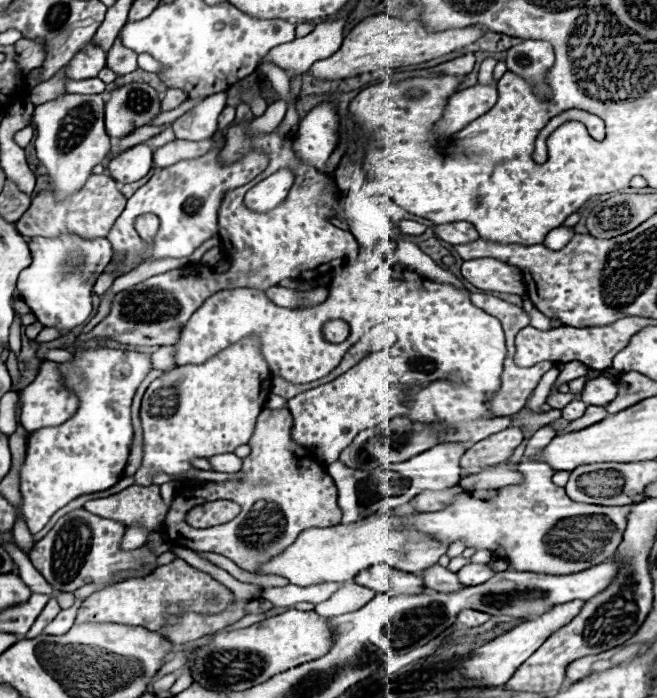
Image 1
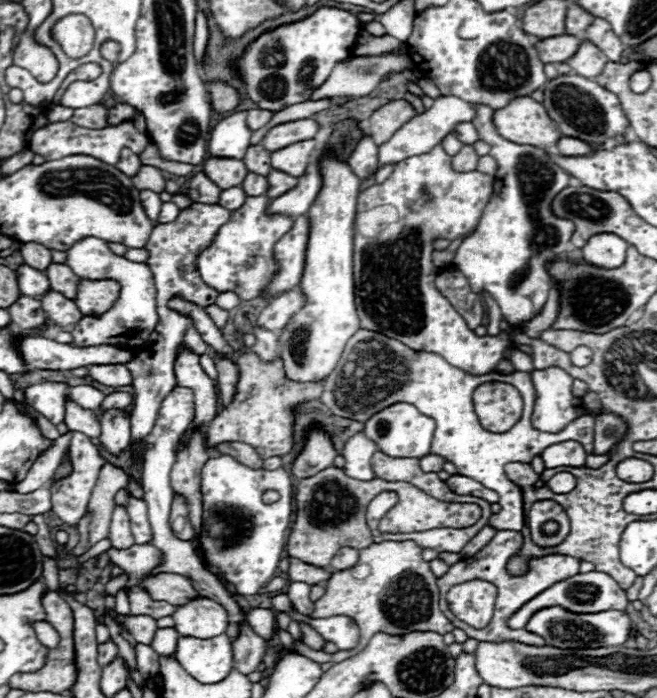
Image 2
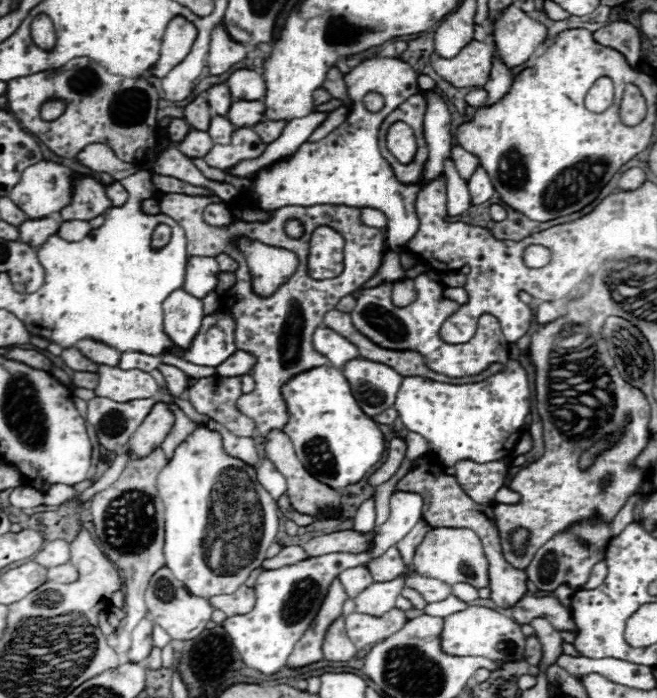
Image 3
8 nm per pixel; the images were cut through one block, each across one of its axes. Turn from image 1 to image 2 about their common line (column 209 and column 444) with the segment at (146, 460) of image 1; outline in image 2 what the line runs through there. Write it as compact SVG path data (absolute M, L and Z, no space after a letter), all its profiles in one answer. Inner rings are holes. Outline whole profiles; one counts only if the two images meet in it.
M362 328L346 342L334 372L326 380L320 400L336 416L358 420L358 422L366 422L370 416L374 416L382 408L388 408L396 402L414 404L422 414L434 418L436 430L432 438L432 454L438 454L450 460L456 466L458 474L470 476L478 480L480 484L484 484L486 488L496 490L500 494L498 504L502 506L502 510L488 520L488 526L492 526L494 530L520 532L524 528L522 488L514 486L508 480L504 472L504 464L508 462L530 464L534 456L540 456L540 452L548 448L548 444L558 444L558 442L574 440L582 444L582 448L586 448L588 454L592 454L592 446L594 446L594 418L592 416L576 418L570 426L566 426L558 434L548 434L548 432L540 432L532 428L530 416L532 416L532 408L536 400L536 390L528 372L512 372L512 374L490 372L486 376L470 376L468 372L448 364L438 354L412 350L394 338L382 336L380 332L372 332L372 330L362 330ZM494 380L516 386L524 400L524 412L522 412L520 424L516 424L504 434L484 430L478 422L478 416L474 416L472 392L480 384L494 382Z

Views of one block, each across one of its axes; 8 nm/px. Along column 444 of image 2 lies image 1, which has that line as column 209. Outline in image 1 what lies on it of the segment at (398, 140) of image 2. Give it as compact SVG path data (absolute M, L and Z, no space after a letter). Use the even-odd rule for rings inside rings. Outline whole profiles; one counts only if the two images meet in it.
M226 92L212 94L172 122L176 138L204 140L214 136L220 112L226 108Z

